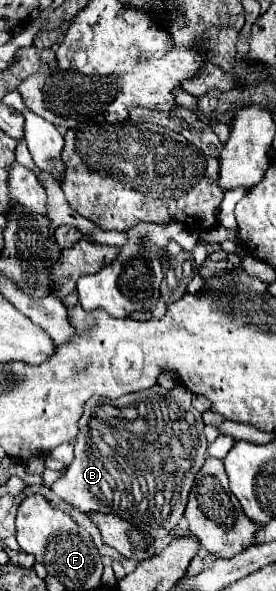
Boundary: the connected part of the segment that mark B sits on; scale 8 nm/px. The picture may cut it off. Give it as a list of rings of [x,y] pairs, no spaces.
[[[154,386],[150,390],[134,392],[118,400],[92,398],[84,406],[84,416],[78,422],[80,434],[76,438],[76,458],[68,466],[66,474],[50,488],[62,500],[86,514],[112,512],[122,520],[132,522],[136,528],[150,532],[150,536],[154,538],[166,536],[172,528],[178,526],[194,478],[208,458],[208,442],[204,436],[202,414],[190,404],[190,398],[192,392],[188,392],[184,386],[174,386],[172,390]]]

